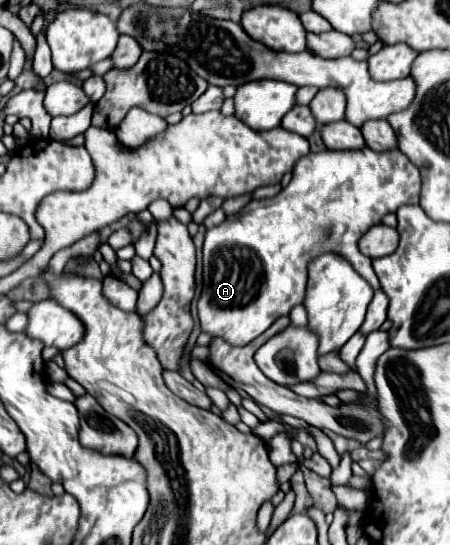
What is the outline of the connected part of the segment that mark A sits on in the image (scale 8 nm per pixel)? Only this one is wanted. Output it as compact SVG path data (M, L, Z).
M368 147L364 151L326 149L302 157L292 171L292 181L276 197L252 199L244 213L230 215L224 223L206 231L204 287L196 303L202 331L212 337L222 337L230 345L248 345L278 317L288 315L294 305L304 301L308 261L326 249L344 255L352 267L366 277L374 289L378 289L380 283L372 269L372 259L360 253L358 241L372 225L378 225L386 213L396 213L402 205L418 205L422 189L420 181L418 167L400 151L376 153Z

